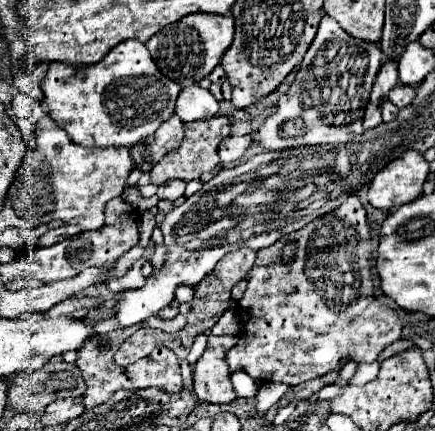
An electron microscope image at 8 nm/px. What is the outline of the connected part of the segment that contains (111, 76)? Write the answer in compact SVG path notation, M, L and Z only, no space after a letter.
M123 41L99 63L65 65L51 63L43 81L43 105L73 143L85 147L131 147L173 115L181 87L161 75L147 47L139 41Z

